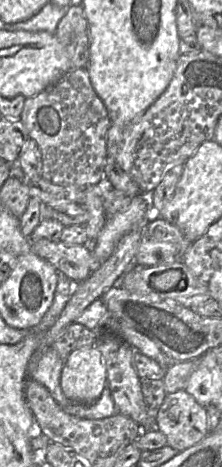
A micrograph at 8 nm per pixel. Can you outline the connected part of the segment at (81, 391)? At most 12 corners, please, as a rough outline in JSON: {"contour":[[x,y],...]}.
{"contour":[[96,346],[64,360],[60,385],[72,402],[92,404],[107,385]]}

